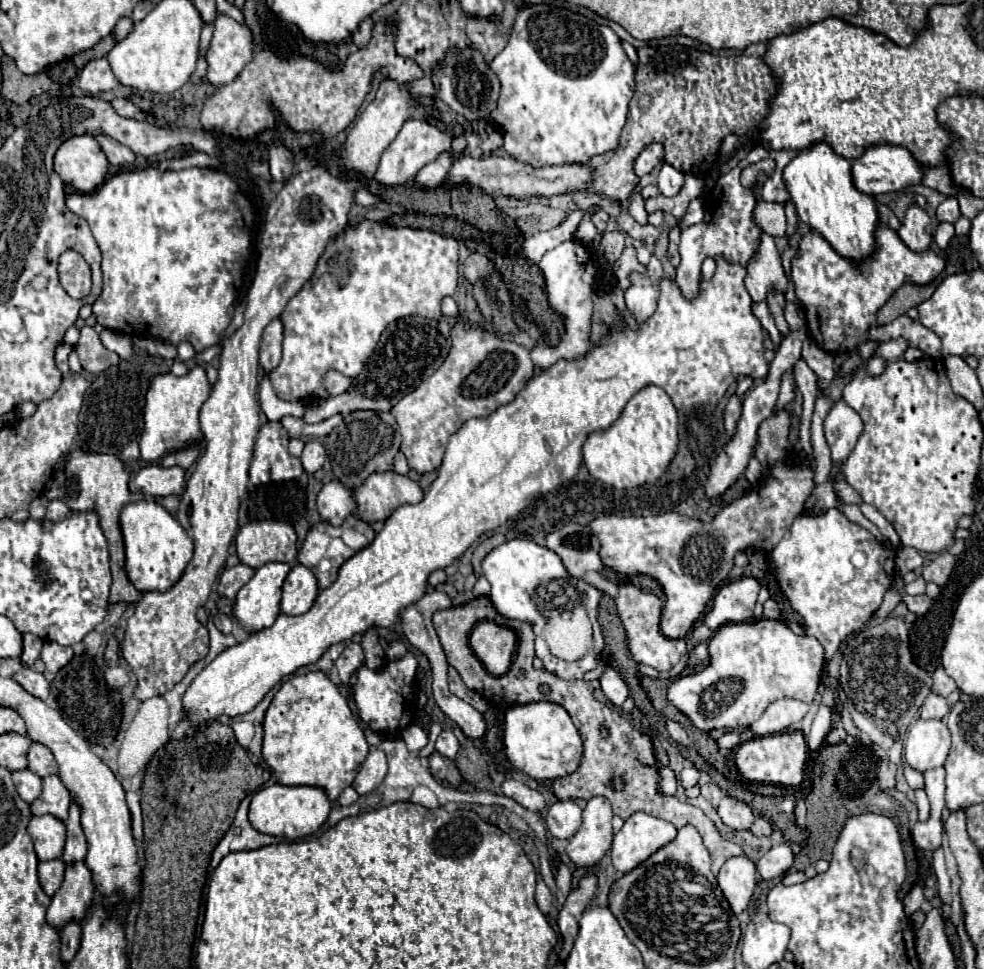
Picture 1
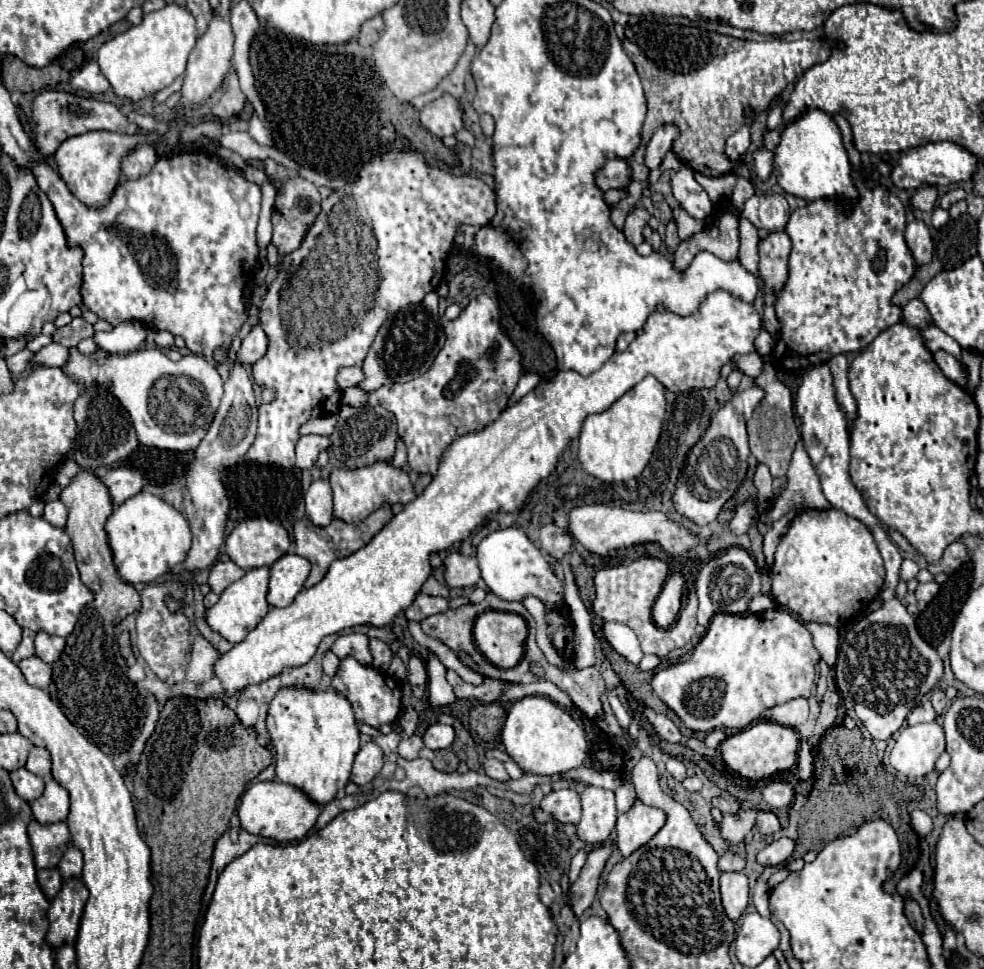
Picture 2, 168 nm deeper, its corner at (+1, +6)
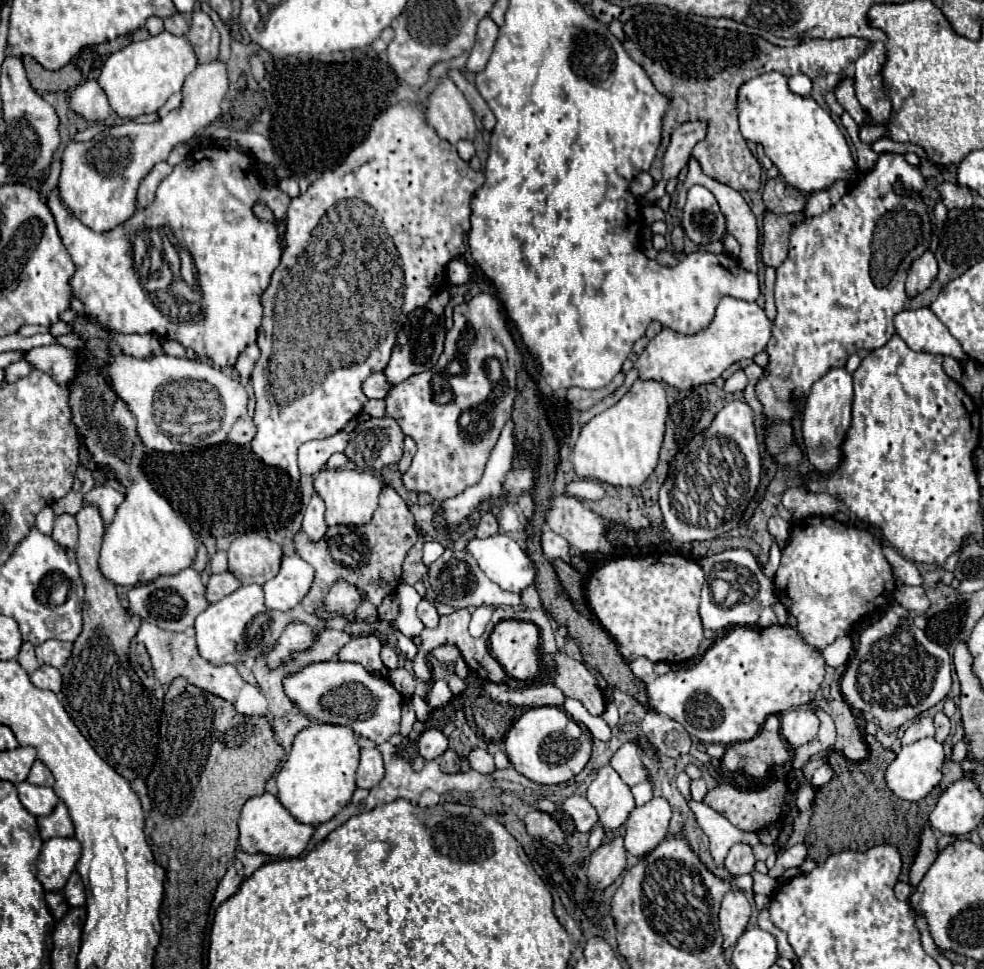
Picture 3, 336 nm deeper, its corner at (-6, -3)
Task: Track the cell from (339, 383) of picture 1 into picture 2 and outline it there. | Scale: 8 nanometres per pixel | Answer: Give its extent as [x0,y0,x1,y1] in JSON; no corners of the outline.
[338,368,364,388]

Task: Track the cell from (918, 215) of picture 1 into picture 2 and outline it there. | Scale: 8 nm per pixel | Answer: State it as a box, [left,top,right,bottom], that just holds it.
[906,220,932,266]

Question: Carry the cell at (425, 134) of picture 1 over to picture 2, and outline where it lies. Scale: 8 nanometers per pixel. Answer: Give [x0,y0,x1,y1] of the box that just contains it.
[420,94,464,138]

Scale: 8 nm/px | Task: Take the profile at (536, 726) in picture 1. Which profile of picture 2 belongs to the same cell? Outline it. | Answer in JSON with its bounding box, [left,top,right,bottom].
[502,696,588,774]

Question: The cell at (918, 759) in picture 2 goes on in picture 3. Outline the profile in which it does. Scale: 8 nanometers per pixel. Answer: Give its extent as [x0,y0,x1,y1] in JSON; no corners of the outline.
[885,737,945,801]

